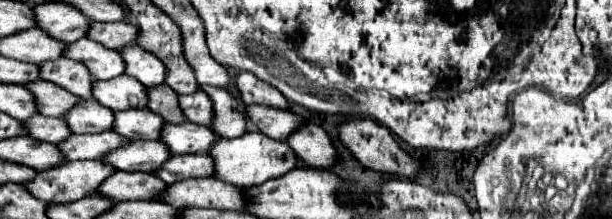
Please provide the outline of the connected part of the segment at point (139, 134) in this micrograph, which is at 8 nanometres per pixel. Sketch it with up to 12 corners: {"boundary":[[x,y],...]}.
{"boundary":[[150,110],[114,112],[112,130],[128,140],[158,140]]}

